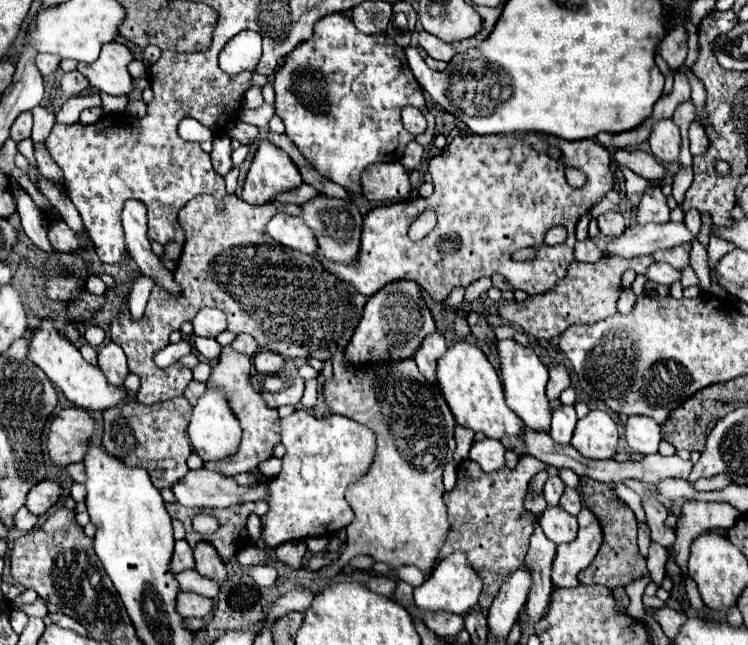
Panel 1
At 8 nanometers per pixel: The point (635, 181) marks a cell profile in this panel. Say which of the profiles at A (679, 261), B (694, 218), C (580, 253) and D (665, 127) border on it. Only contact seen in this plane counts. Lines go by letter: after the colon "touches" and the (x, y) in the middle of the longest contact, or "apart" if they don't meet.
A: apart
B: apart
C: apart
D: apart

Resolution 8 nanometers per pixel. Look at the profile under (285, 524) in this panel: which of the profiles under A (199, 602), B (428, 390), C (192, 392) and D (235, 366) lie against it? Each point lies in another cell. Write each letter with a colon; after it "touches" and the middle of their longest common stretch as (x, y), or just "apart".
A: apart
B: touches (368, 465)
C: apart
D: touches (279, 430)

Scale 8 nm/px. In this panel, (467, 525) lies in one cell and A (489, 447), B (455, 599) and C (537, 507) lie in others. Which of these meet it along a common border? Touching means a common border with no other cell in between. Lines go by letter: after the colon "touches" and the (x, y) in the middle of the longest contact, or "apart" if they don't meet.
A: touches (482, 468)
B: touches (472, 568)
C: touches (527, 508)

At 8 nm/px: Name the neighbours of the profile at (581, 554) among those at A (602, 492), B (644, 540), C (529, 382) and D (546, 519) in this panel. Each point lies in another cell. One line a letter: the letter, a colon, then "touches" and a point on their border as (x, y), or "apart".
A: touches (600, 543)
B: apart
C: apart
D: touches (576, 533)

